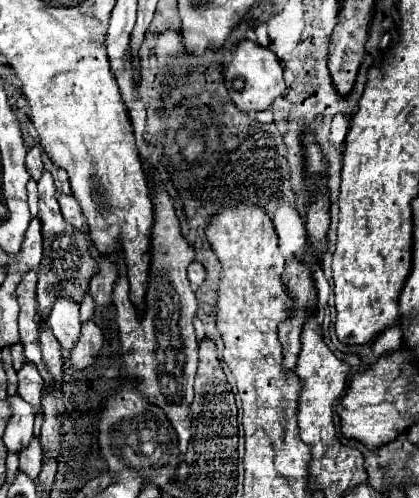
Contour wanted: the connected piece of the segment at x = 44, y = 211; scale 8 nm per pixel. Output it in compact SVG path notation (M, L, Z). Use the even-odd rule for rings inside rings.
M44 170L42 178L38 180L38 198L40 198L38 216L42 220L42 236L44 236L44 256L42 256L42 264L38 272L38 314L42 320L46 320L54 300L60 294L70 296L76 302L82 300L92 274L98 270L98 264L90 256L86 234L82 230L76 230L62 218L60 206L56 200L54 178L48 170Z

